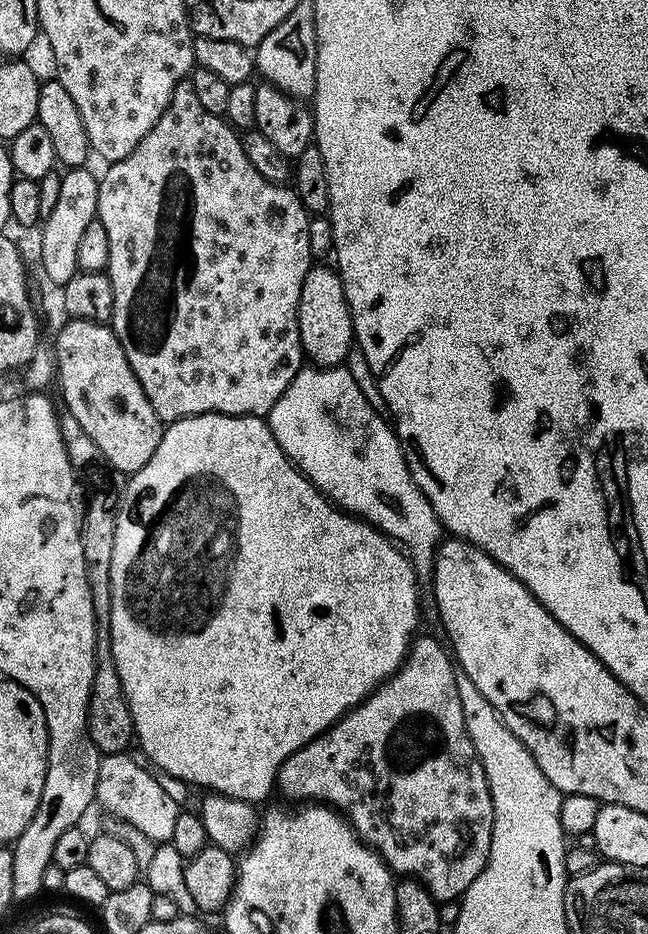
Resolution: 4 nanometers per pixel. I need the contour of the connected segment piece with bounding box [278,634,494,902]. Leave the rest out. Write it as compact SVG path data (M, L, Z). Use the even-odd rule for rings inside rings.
M417 635L409 647L404 663L389 680L379 684L364 699L363 704L351 708L341 720L329 726L323 734L315 736L309 744L299 748L290 758L286 758L278 773L278 792L289 796L292 800L300 800L296 802L315 802L335 808L352 825L356 835L383 858L384 863L397 877L420 881L420 884L426 886L426 890L430 890L430 894L438 902L445 902L444 900L456 902L472 885L474 878L478 878L478 874L482 874L482 870L488 865L494 810L480 756L474 750L474 742L470 742L470 734L466 734L466 726L462 718L462 698L458 698L456 681L458 668L449 649L443 643L441 644L432 636Z

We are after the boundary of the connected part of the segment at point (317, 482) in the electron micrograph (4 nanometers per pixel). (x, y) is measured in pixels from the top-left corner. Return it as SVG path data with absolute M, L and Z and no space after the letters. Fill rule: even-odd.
M301 367L294 382L290 382L278 402L274 402L266 423L288 459L321 494L327 496L336 507L373 524L379 532L399 545L412 561L417 577L431 577L436 549L442 543L440 519L434 514L434 506L430 506L426 494L422 494L410 474L395 427L366 400L348 367Z

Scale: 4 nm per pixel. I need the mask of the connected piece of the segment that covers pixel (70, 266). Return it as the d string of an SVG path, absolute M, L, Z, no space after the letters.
M88 166L70 168L61 175L58 186L58 202L54 202L54 210L50 210L50 214L43 217L41 267L44 268L47 283L66 286L78 274L78 242L82 239L82 233L86 230L86 226L90 226L90 222L97 219L100 181L97 173L92 173L90 169L91 167Z

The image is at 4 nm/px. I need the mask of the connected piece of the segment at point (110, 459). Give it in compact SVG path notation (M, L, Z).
M72 318L55 333L58 385L64 395L63 407L94 438L94 446L102 450L105 461L120 472L131 474L150 462L154 450L158 450L165 425L154 414L154 406L129 366L116 333L107 323L99 324L96 320L99 319Z

